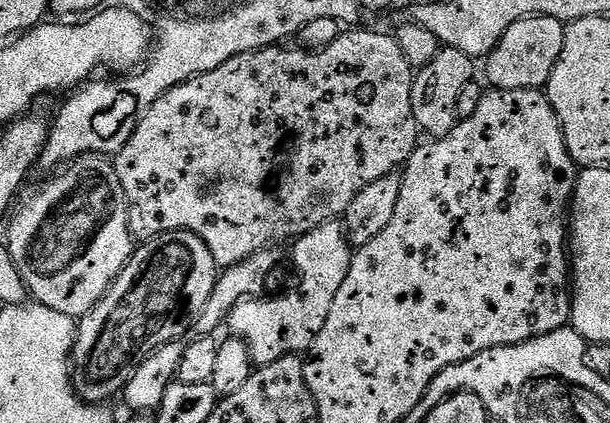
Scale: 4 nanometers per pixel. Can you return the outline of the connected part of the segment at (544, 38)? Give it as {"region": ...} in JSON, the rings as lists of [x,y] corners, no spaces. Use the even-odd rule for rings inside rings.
{"region":[[[528,16],[523,18],[519,22],[515,22],[508,30],[503,34],[503,38],[495,46],[495,50],[490,52],[485,64],[485,76],[490,80],[494,89],[502,88],[503,90],[527,90],[528,88],[535,88],[538,90],[544,89],[549,83],[551,78],[551,70],[555,70],[555,62],[559,62],[559,54],[563,54],[563,42],[565,41],[565,24],[562,21],[551,18],[550,16]]]}

